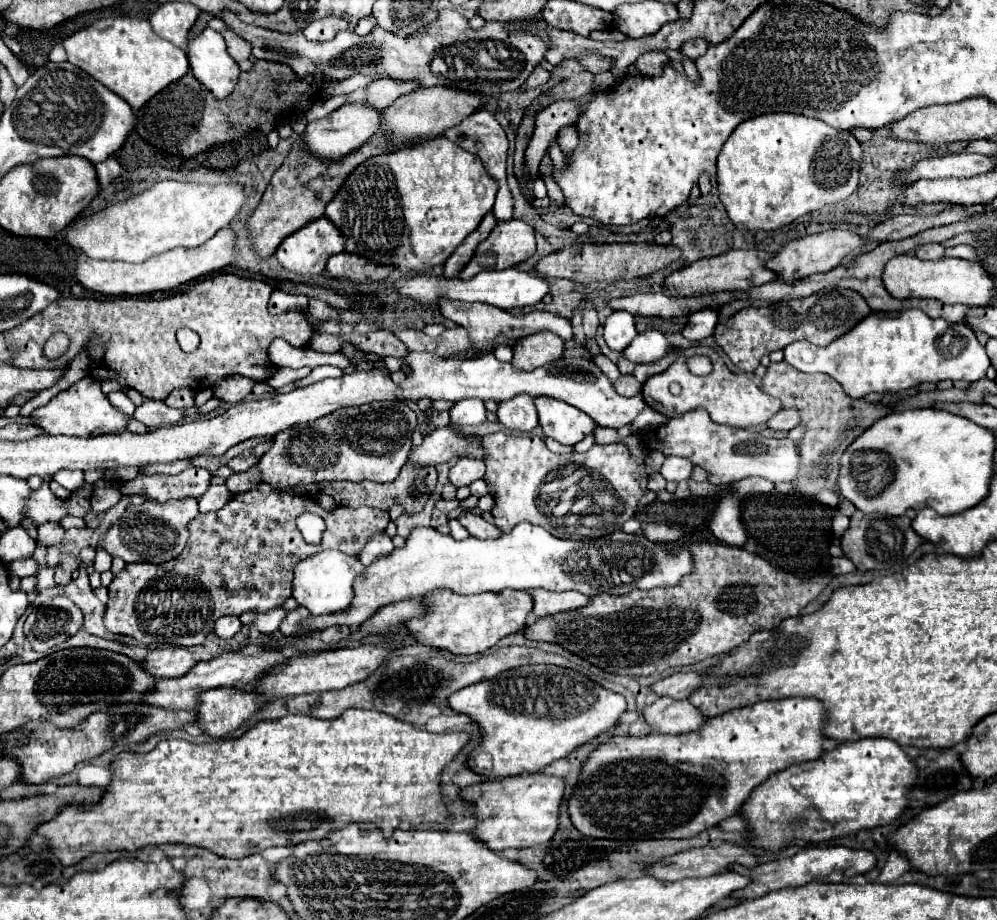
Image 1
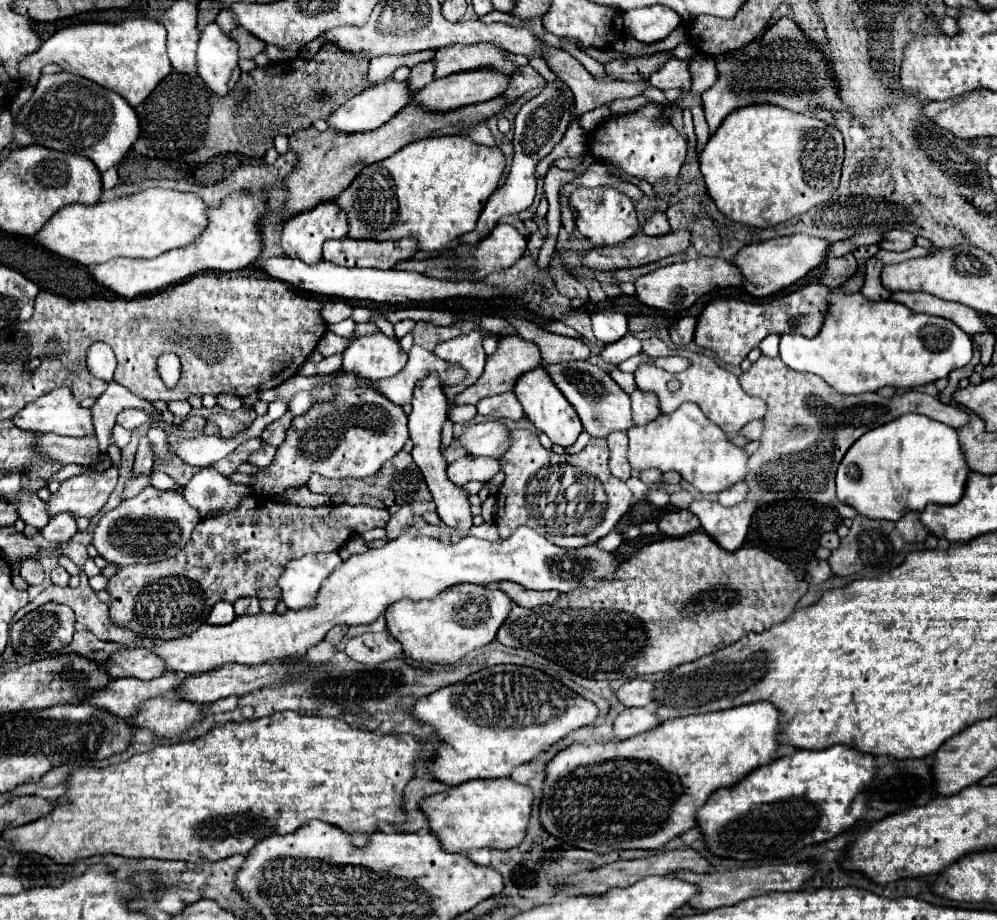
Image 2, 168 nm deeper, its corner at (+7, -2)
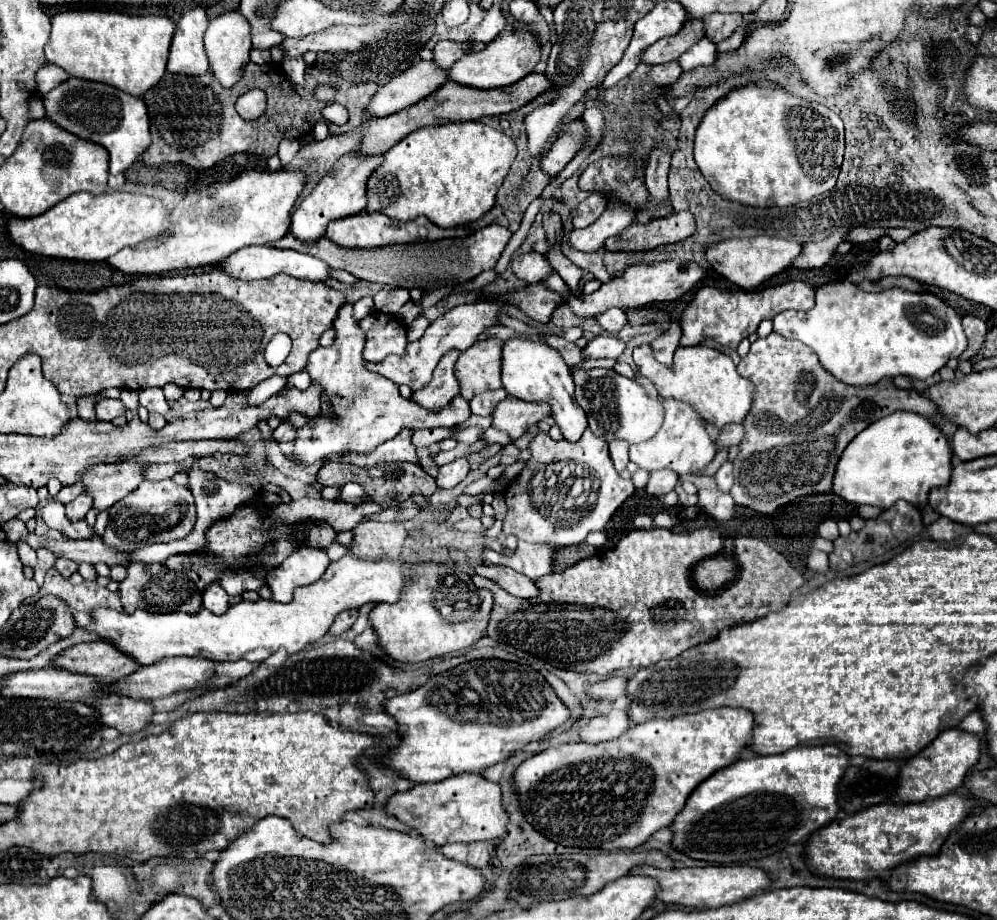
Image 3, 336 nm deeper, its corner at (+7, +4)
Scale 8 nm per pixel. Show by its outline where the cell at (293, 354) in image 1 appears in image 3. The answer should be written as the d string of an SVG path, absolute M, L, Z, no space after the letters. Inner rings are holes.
M369 313L363 319L365 339L365 361L383 361L387 355L403 355L407 345L407 335L403 323L389 313Z

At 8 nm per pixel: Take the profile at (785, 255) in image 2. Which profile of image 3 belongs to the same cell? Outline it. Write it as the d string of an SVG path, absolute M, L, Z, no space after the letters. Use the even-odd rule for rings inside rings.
M751 237L751 239L729 239L717 245L709 245L705 251L705 259L719 275L727 277L741 289L755 289L765 279L787 269L799 253L801 253L801 243L777 237Z

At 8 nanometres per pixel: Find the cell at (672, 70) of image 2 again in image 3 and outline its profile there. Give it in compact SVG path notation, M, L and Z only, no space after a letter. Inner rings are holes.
M703 37L701 43L693 45L685 55L679 57L679 63L683 71L689 71L699 65L711 65L711 61L715 61L715 55L717 55L717 45L713 45L713 41L709 41L707 37Z

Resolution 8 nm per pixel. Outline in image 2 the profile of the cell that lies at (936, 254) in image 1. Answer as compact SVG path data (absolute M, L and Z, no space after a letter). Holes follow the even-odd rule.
M903 229L889 231L881 241L881 249L887 249L887 251L907 251L913 245L915 245L915 235Z

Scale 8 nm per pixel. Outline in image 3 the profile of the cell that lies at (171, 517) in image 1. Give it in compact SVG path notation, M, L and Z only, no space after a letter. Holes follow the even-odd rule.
M143 481L139 489L129 493L125 499L117 501L109 509L109 525L103 535L103 541L111 547L133 551L143 545L169 543L173 539L183 539L195 525L195 505L193 495L187 487L165 481Z

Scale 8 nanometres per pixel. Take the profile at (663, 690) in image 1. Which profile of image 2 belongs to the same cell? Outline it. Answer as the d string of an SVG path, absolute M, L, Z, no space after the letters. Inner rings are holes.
M645 679L627 681L621 689L617 689L617 697L625 707L645 707L655 701L653 695L655 695L655 683Z

